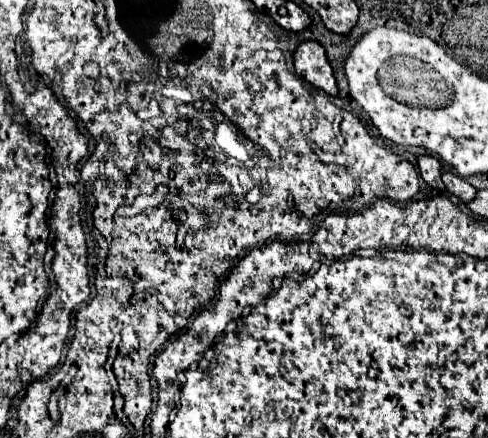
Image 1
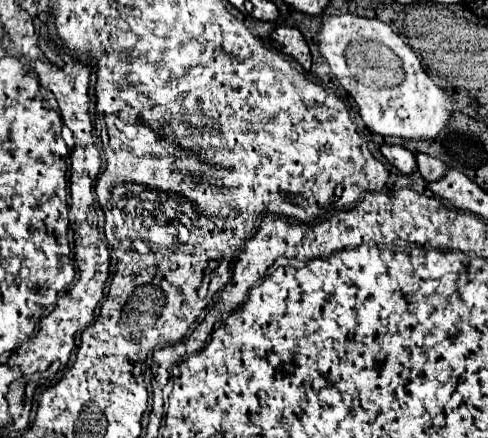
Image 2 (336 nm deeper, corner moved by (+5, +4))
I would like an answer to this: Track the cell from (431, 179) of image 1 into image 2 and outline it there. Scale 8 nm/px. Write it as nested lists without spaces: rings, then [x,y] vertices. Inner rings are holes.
[[[383,144],[381,148],[381,154],[399,170],[399,172],[403,172],[403,174],[409,174],[409,172],[413,172],[413,170],[417,170],[417,162],[415,162],[415,156],[407,150],[407,148],[403,148],[403,146],[387,146],[387,144]]]

